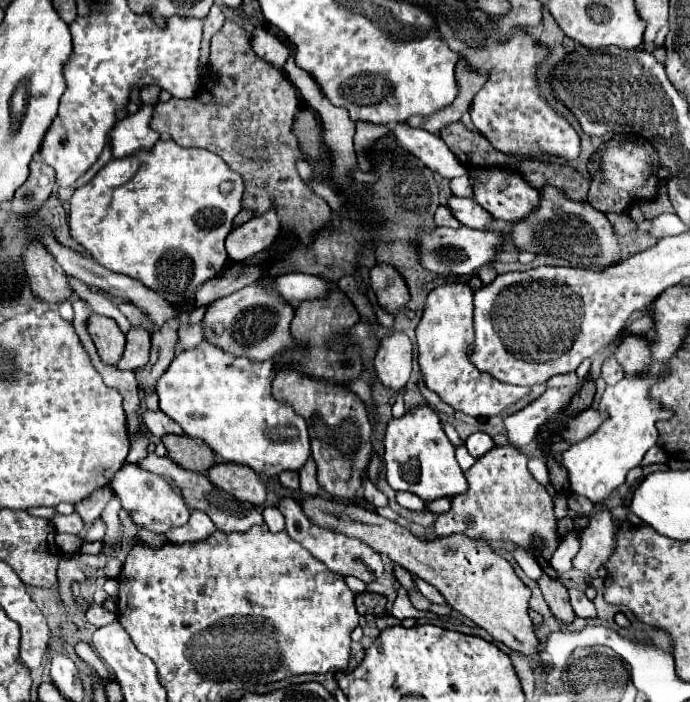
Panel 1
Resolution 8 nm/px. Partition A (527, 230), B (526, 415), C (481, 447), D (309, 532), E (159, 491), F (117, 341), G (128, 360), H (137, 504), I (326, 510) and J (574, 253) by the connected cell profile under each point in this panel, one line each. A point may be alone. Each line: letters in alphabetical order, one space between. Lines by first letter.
A J
B
C
D
E H
F
G
I

